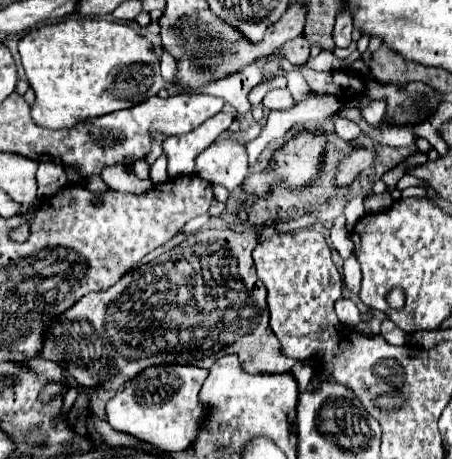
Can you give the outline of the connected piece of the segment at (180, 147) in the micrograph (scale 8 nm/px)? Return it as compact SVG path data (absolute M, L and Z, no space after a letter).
M210 118L190 134L170 136L164 140L164 156L168 160L168 176L178 178L194 172L194 158L208 148L216 136L232 124L232 118Z

